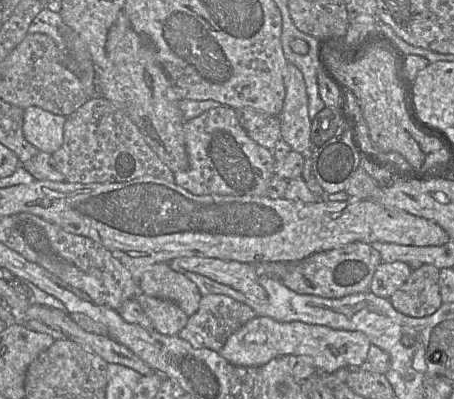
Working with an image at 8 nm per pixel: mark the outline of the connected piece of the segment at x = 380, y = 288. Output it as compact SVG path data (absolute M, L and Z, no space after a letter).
M381 262L372 277L369 290L378 297L389 299L411 272L412 268L405 262Z

